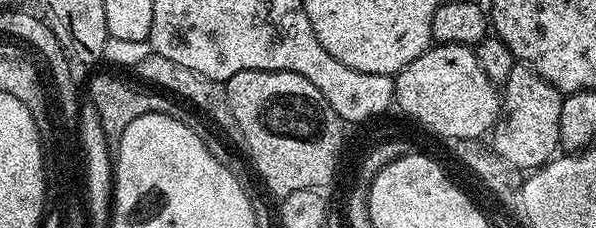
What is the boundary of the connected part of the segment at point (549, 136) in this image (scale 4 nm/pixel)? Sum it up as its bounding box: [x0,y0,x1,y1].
[492,62,563,173]

